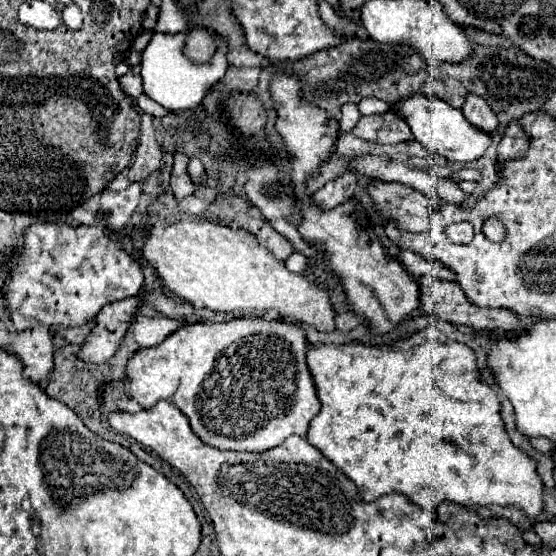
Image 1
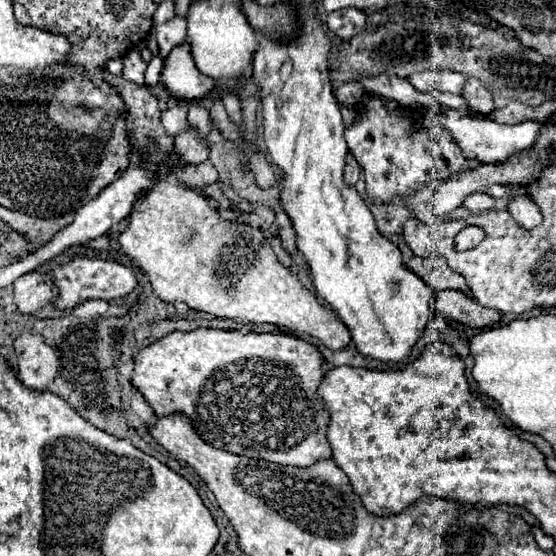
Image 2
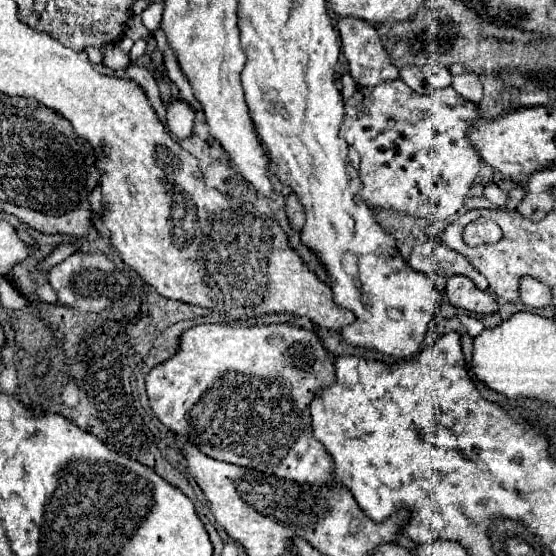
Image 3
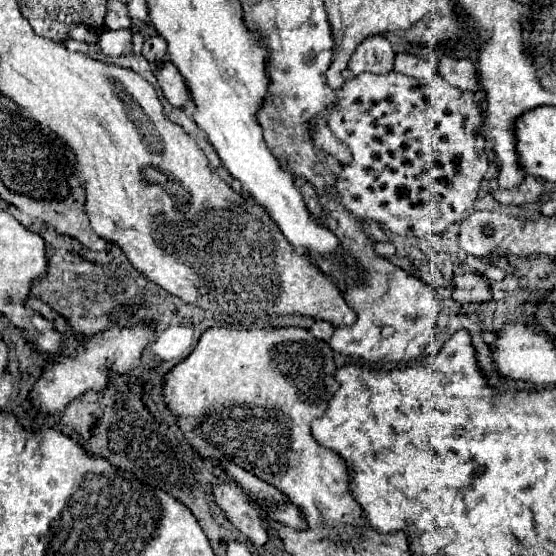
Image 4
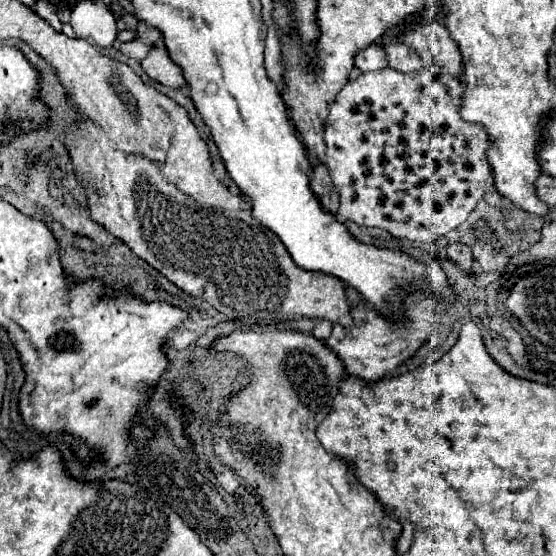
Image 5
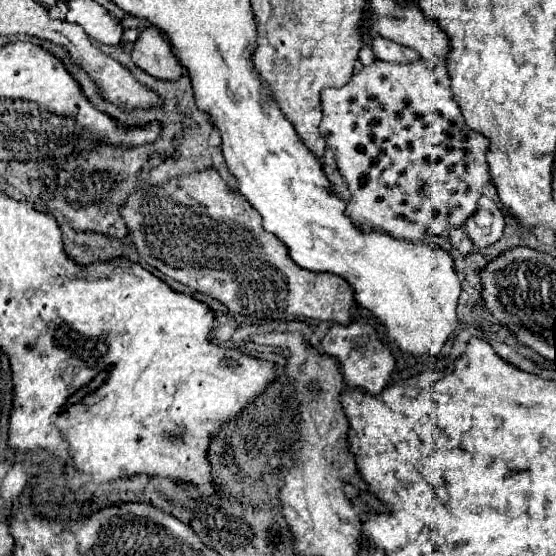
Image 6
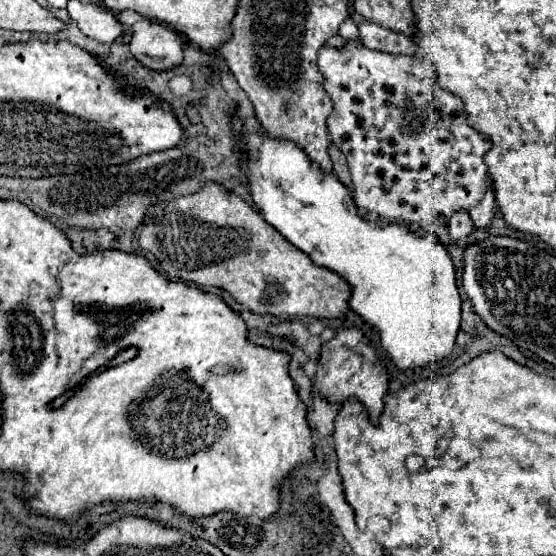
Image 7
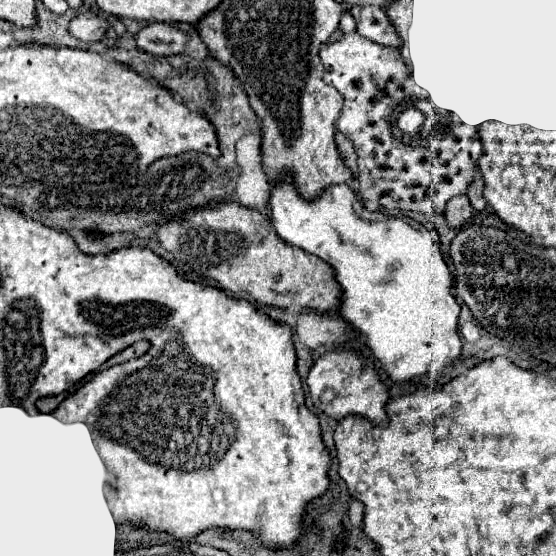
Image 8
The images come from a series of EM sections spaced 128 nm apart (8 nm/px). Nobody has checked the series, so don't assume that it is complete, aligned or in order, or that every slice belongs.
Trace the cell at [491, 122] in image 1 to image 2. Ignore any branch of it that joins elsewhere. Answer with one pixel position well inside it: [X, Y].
[476, 94]

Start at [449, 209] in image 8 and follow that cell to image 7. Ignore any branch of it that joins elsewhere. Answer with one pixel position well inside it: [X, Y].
[461, 226]

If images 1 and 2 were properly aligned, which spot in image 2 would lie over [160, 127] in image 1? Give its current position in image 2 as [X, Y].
[170, 130]

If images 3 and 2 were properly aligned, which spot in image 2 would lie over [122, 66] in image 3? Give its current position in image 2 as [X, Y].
[132, 65]

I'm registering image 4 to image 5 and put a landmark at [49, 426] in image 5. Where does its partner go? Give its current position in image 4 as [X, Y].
[49, 426]

